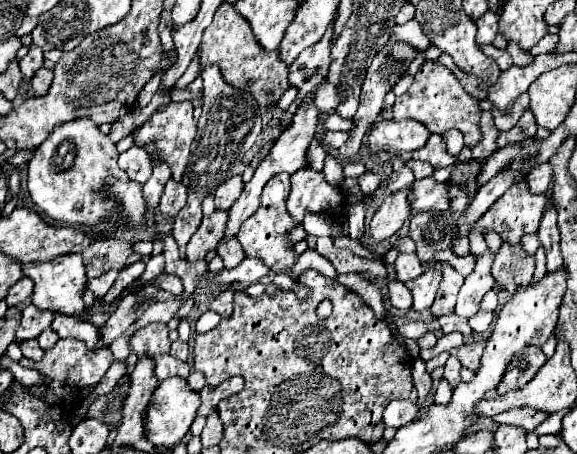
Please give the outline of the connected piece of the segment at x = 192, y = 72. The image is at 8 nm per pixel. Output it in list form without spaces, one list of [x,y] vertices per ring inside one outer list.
[[[194,58],[192,64],[188,66],[188,70],[182,74],[182,78],[178,78],[176,88],[186,88],[198,74],[200,74],[200,64],[198,64],[198,58]]]

